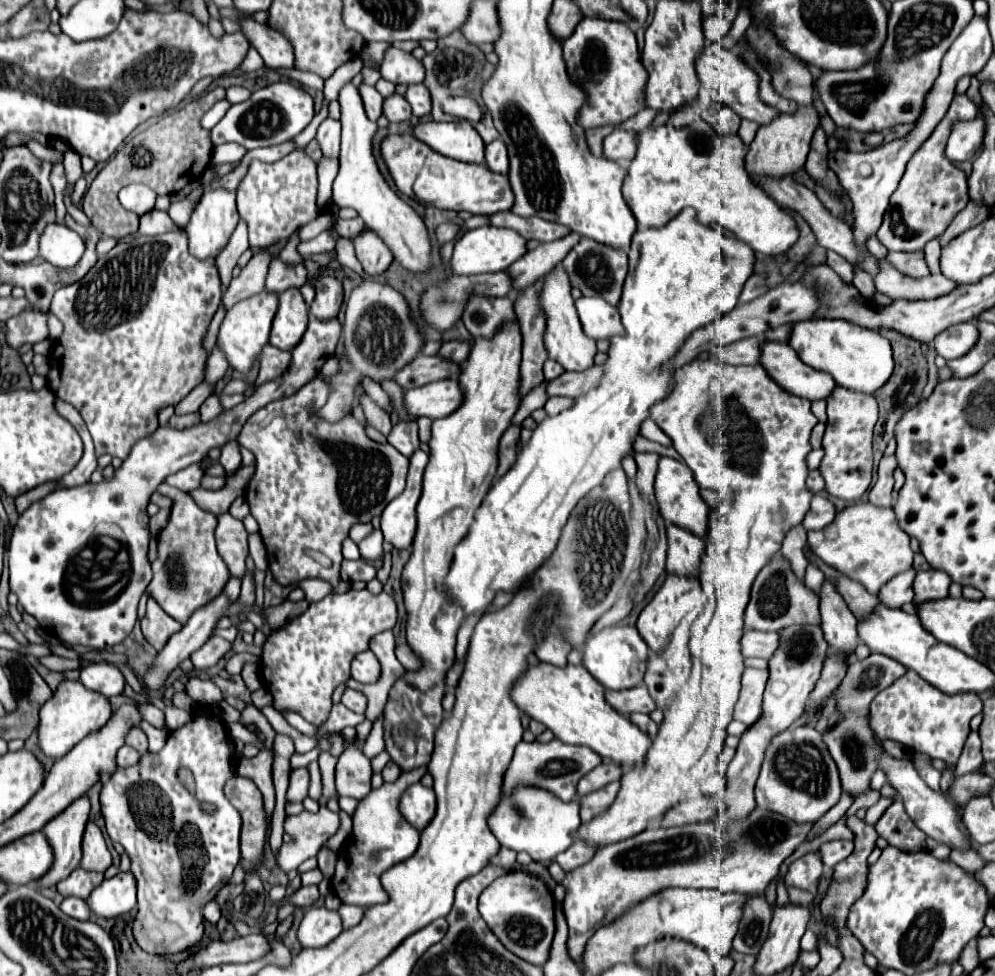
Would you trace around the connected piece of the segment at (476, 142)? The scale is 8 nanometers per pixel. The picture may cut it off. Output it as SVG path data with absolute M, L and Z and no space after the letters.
M468 121L420 123L414 137L444 157L464 163L484 163L484 141Z

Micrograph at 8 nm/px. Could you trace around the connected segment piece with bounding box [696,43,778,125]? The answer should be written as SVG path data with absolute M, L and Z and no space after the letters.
M708 43L704 53L700 55L700 59L696 61L696 73L698 73L698 79L702 85L704 85L704 81L706 83L714 81L714 87L720 93L722 101L728 107L732 107L742 119L756 121L758 125L768 125L768 121L772 121L772 117L778 117L778 109L766 105L758 95L758 85L760 85L758 73L736 51L724 51L720 47L720 43Z

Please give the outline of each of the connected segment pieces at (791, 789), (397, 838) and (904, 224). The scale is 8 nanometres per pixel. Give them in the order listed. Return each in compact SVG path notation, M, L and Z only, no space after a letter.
M792 725L768 743L760 777L756 783L756 803L760 809L780 813L798 823L818 821L842 795L838 769L824 745L822 733L812 725Z
M426 767L404 771L394 783L384 783L380 789L372 789L370 795L358 803L358 809L352 815L352 835L342 847L342 851L338 851L336 871L332 877L332 891L342 903L372 907L388 901L388 893L380 883L380 875L396 863L402 863L408 857L412 857L420 843L420 833L400 815L398 799L404 793L404 789L418 783L424 773Z
M956 95L946 117L908 161L906 173L894 191L890 207L886 209L884 221L878 229L878 239L886 245L888 251L920 251L930 239L940 237L952 223L952 217L956 217L956 213L968 203L966 173L944 157L944 147L950 133L948 125L952 125L952 121L970 121L976 117L976 109L978 107L966 95Z

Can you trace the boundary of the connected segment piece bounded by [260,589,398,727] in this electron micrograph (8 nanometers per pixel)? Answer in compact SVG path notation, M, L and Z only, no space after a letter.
M368 589L362 591L348 591L342 595L328 595L322 601L310 603L304 613L300 613L296 619L280 627L278 631L272 631L272 635L264 643L264 655L262 655L262 681L268 687L268 691L274 697L274 707L278 711L292 709L300 713L306 721L312 725L322 725L332 709L332 691L350 679L350 663L352 657L360 651L368 649L368 643L372 635L378 635L386 629L392 629L398 621L398 607L392 595L378 593L372 595Z

